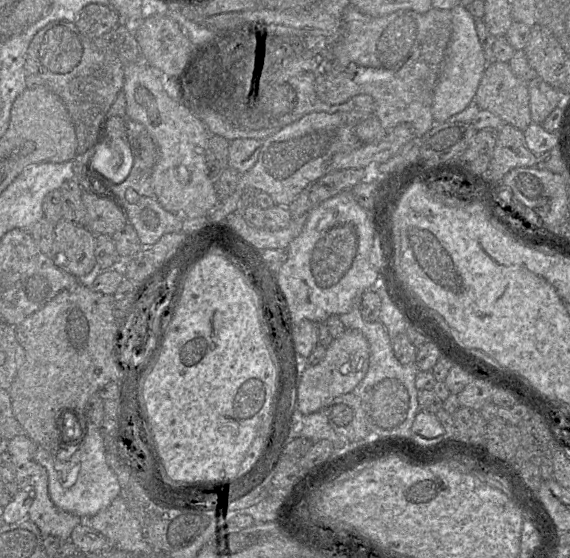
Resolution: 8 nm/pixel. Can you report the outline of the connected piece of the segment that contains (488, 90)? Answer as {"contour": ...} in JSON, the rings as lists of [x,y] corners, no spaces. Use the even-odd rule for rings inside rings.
{"contour":[[[490,61],[475,94],[480,110],[487,110],[499,116],[503,124],[509,124],[524,131],[531,123],[528,82],[522,81],[512,72],[509,63]]]}

